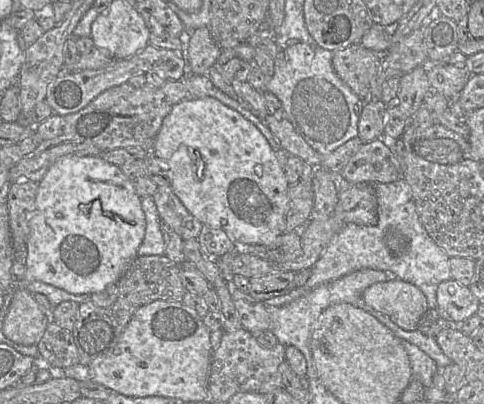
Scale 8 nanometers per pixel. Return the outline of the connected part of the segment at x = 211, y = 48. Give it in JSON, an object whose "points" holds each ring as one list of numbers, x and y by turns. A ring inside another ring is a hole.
{"points":[[209,27,196,29,188,44,187,70,198,75,208,75,208,70,216,64,221,50]]}

